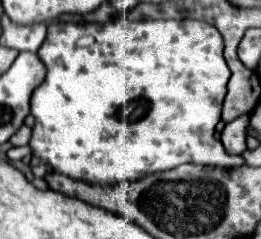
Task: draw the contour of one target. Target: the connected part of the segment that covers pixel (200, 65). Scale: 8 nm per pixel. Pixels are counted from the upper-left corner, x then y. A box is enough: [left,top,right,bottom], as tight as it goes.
[29,18,245,184]

